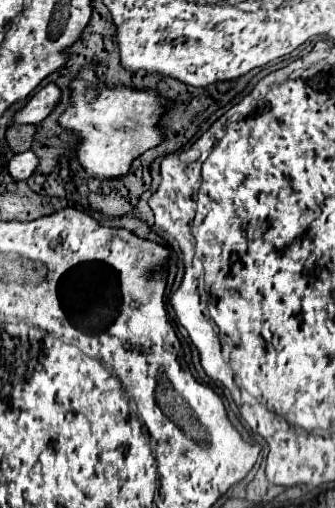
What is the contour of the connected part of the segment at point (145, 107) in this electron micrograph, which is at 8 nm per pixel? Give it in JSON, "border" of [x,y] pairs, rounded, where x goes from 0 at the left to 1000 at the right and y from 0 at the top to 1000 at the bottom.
{"border":[[[266,132],[212,163],[212,211],[182,226],[176,242],[194,254],[230,258],[242,270],[242,289],[230,293],[236,321],[254,329],[260,344],[290,352],[361,348],[385,337],[403,309],[439,293],[475,285],[487,262],[469,250],[499,199],[469,191],[469,179],[403,179],[379,171],[313,171]]]}

